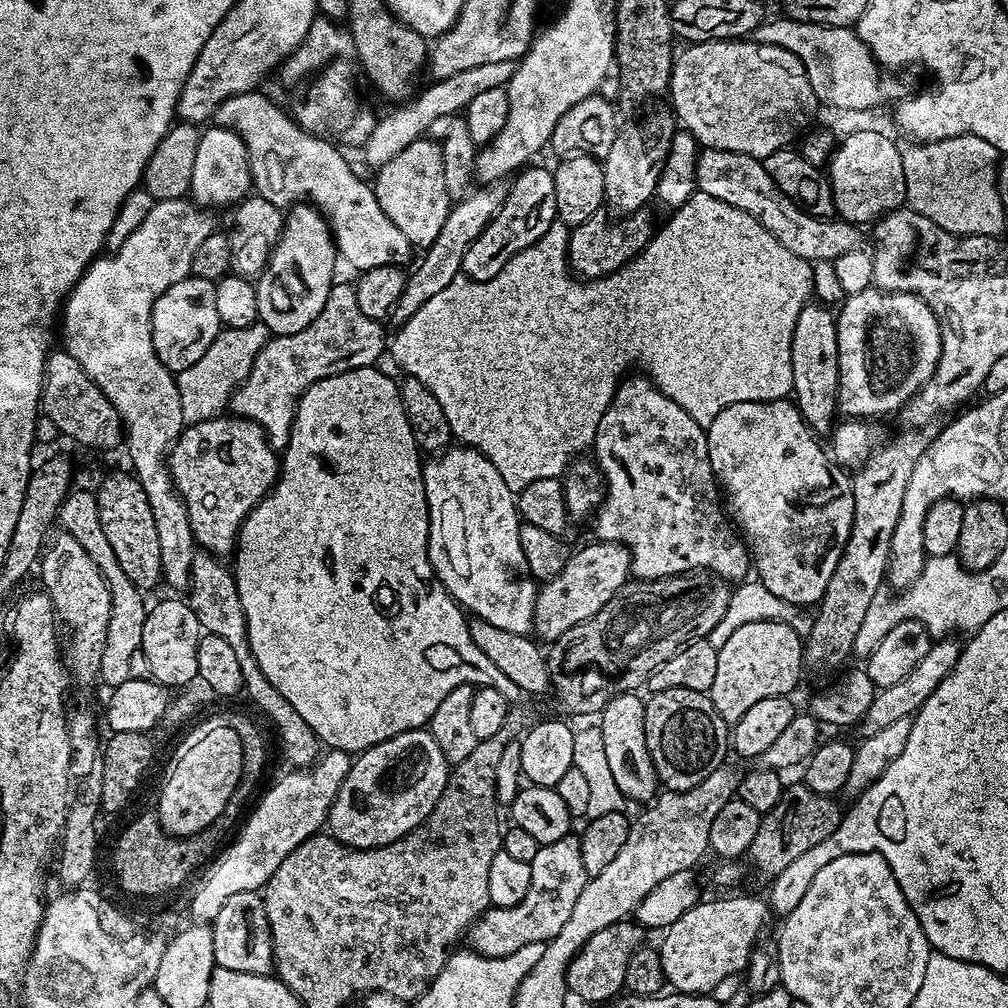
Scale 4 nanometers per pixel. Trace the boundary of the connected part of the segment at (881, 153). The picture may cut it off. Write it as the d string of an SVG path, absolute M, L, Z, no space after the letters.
M856 130L850 133L835 150L828 169L829 184L832 187L833 207L841 219L858 226L871 223L878 217L901 207L907 199L905 190L905 166L901 162L903 151L894 148L890 137L878 130Z

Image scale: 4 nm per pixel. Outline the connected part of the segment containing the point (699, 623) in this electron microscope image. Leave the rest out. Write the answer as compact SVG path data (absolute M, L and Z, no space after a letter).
M696 568L692 572L678 572L673 576L658 576L653 580L629 579L628 583L623 584L614 594L614 598L610 598L610 602L606 602L606 606L602 606L602 610L598 610L598 614L594 614L589 620L578 622L578 626L570 626L570 630L566 630L566 634L562 634L557 640L551 641L550 647L546 652L550 688L553 693L556 691L556 700L560 703L561 710L573 712L576 716L588 716L591 712L592 715L598 714L604 709L606 702L611 696L616 696L619 692L631 692L639 689L639 684L640 687L647 685L650 673L658 666L662 666L662 662L666 662L666 658L674 655L689 640L706 638L710 634L710 630L714 630L714 626L718 624L718 618L722 618L722 614L726 612L729 595L729 581L721 580L714 573L706 572L702 568Z

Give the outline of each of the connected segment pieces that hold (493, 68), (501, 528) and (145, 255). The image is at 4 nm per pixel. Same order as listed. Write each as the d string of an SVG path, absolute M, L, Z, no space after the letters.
M510 60L486 62L486 66L474 66L470 70L462 70L441 80L433 79L429 88L422 89L420 93L417 91L411 98L393 107L396 108L393 112L377 119L369 140L362 147L365 162L372 170L379 170L386 162L390 162L390 158L394 158L394 154L402 154L402 150L410 146L410 142L421 139L427 133L430 122L440 116L455 117L468 107L474 94L507 85L508 79L512 77L513 67L513 61Z
M448 446L429 460L432 461L424 464L424 489L428 503L428 561L434 574L440 579L442 586L446 586L446 590L456 599L457 604L473 617L490 622L492 626L502 626L502 630L510 630L514 634L529 635L533 631L532 615L536 605L538 584L535 579L529 578L526 557L519 541L519 528L522 521L516 507L516 496L508 489L506 482L502 482L502 474L498 474L498 470L494 470L494 462L490 462L488 457L481 454L477 448Z
M181 198L181 199L172 199L172 200L159 200L157 199L155 203L153 203L152 209L150 210L150 214L146 214L146 218L142 218L142 224L138 226L138 230L134 230L130 234L130 238L126 238L123 240L120 245L115 249L116 253L113 254L113 256L107 256L107 254L101 254L96 257L95 260L92 261L91 264L88 265L88 268L86 271L83 272L83 274L80 275L80 280L78 283L74 285L72 288L71 292L68 293L63 305L62 305L62 320L64 316L64 344L62 344L63 351L69 352L73 358L78 362L78 366L82 366L82 370L86 370L86 374L89 376L89 378L94 381L94 383L99 386L99 388L102 390L102 394L105 396L109 402L112 403L114 406L114 410L118 410L118 414L120 415L120 423L122 425L122 436L123 439L126 441L126 448L128 444L128 456L130 459L132 459L132 465L130 465L131 471L134 473L135 477L137 480L140 482L140 492L145 496L145 498L148 499L150 502L150 510L154 514L154 526L158 526L158 546L160 547L160 557L162 558L162 576L163 579L166 581L168 580L168 584L172 588L180 588L180 590L187 589L188 587L188 579L190 578L190 566L192 565L192 556L194 553L196 553L197 547L194 545L194 537L192 535L192 527L190 526L190 522L188 521L188 511L186 510L186 506L184 505L184 499L181 498L179 490L176 489L176 483L172 481L172 476L168 472L168 466L166 463L166 457L169 452L172 451L172 445L176 443L177 438L179 438L180 433L184 431L186 425L184 423L184 419L182 418L182 402L178 398L178 386L176 385L176 378L174 373L171 372L170 369L168 369L166 366L162 366L162 362L158 358L158 354L154 350L154 344L152 342L152 307L154 306L154 302L156 299L158 299L167 288L170 286L174 286L174 282L182 282L186 277L192 275L192 262L194 260L194 250L198 250L199 244L202 243L202 238L206 238L208 235L211 234L211 232L217 231L218 224L216 224L216 220L211 211L205 210L203 207L197 206L191 199L188 198Z

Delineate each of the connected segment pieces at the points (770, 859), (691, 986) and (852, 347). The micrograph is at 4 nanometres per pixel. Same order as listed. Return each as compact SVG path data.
M803 782L789 783L775 806L761 815L758 832L746 853L747 859L752 859L753 866L760 872L781 872L798 854L804 854L810 846L818 846L818 842L834 834L842 815L842 808L834 801L832 796L810 790Z
M724 894L721 900L708 900L708 898L701 899L699 904L695 904L690 910L686 910L686 914L682 914L682 918L678 918L678 922L674 922L669 928L663 929L662 935L664 936L658 943L658 953L660 956L660 966L664 971L665 981L675 991L688 992L691 996L699 996L701 994L712 994L715 993L718 982L722 982L722 978L727 976L736 976L737 973L747 965L748 957L752 955L754 949L757 947L756 939L760 936L760 931L764 928L764 923L767 922L768 916L770 917L770 909L768 907L767 899L761 898L760 900L756 896L728 896L732 894Z
M875 286L851 293L835 313L837 358L840 379L837 386L839 411L848 418L876 418L901 409L934 374L940 357L940 322L920 298L909 292L884 292Z

